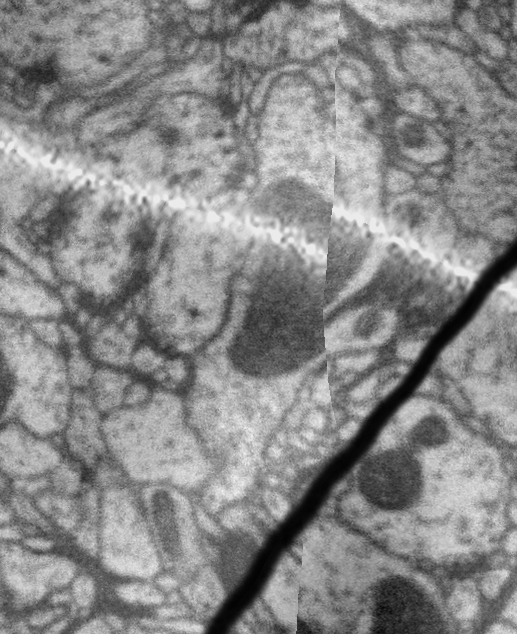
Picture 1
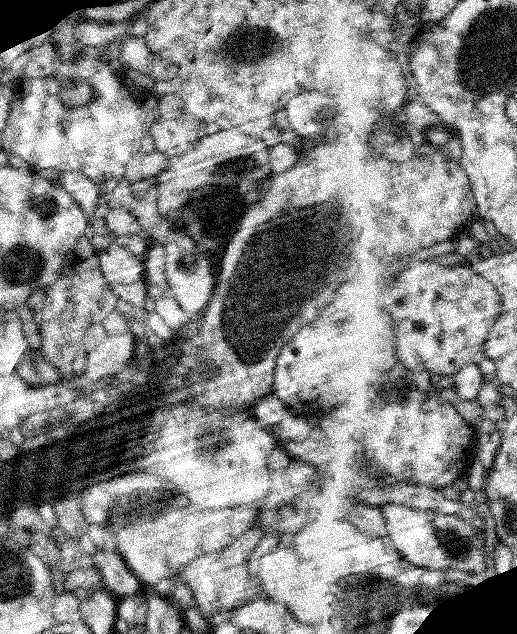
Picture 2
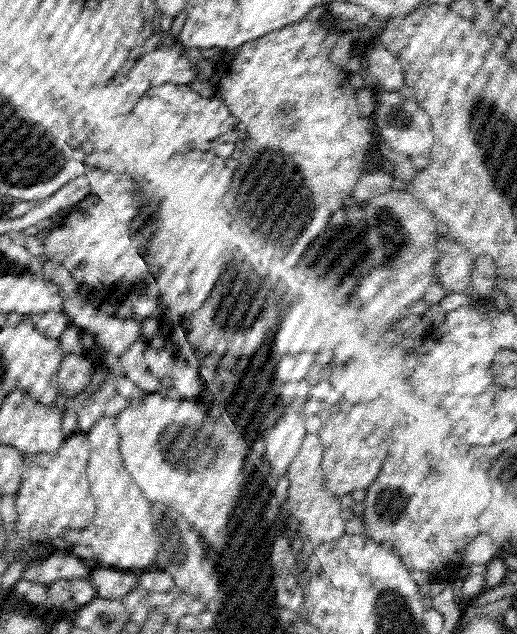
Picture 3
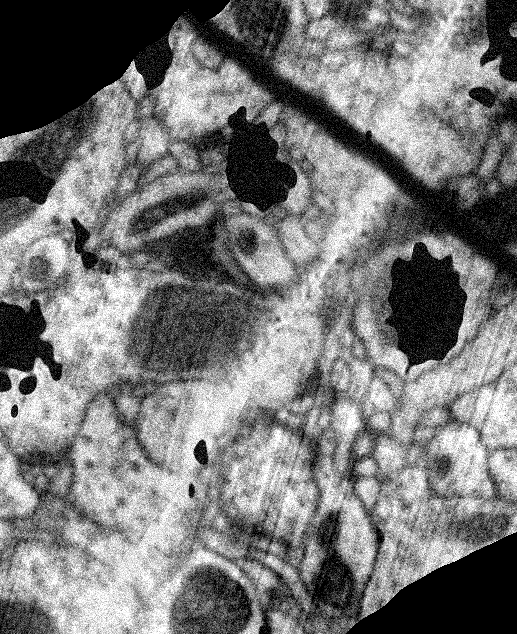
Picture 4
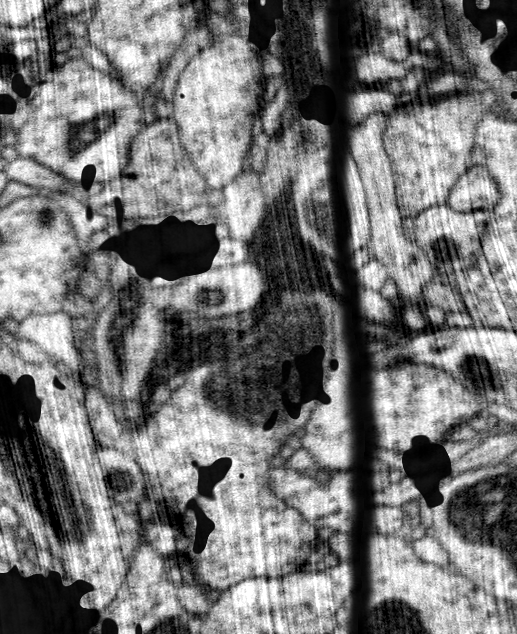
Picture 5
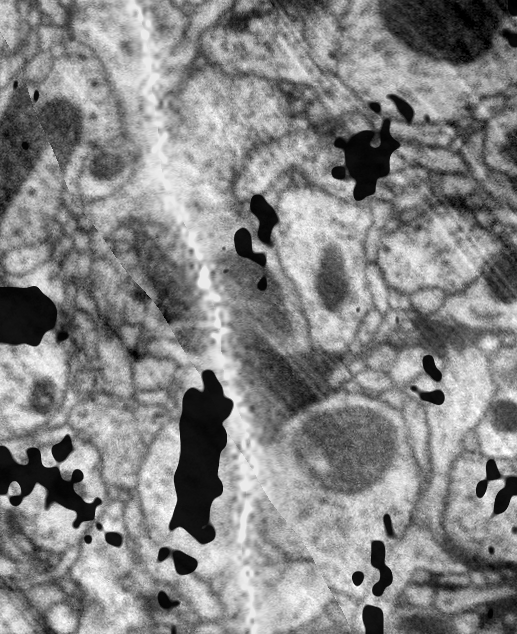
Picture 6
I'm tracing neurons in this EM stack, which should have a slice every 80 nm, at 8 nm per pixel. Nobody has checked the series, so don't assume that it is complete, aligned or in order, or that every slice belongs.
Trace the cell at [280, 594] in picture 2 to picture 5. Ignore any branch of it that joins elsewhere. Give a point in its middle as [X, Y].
[446, 238]

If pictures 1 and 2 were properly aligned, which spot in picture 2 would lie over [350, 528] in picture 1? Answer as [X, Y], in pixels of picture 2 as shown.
[3, 317]

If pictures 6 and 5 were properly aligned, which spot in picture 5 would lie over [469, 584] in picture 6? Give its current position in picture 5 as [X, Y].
[396, 81]

